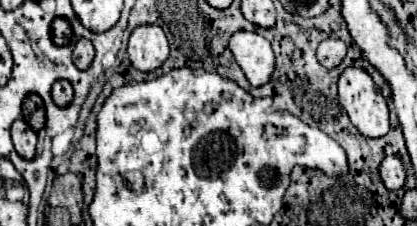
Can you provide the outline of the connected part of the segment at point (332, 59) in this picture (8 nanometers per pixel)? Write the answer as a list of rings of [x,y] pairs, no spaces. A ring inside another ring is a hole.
[[[326,38],[318,46],[318,60],[326,68],[334,68],[334,66],[338,66],[344,60],[346,52],[348,52],[348,44],[346,42],[342,42],[338,38]]]

